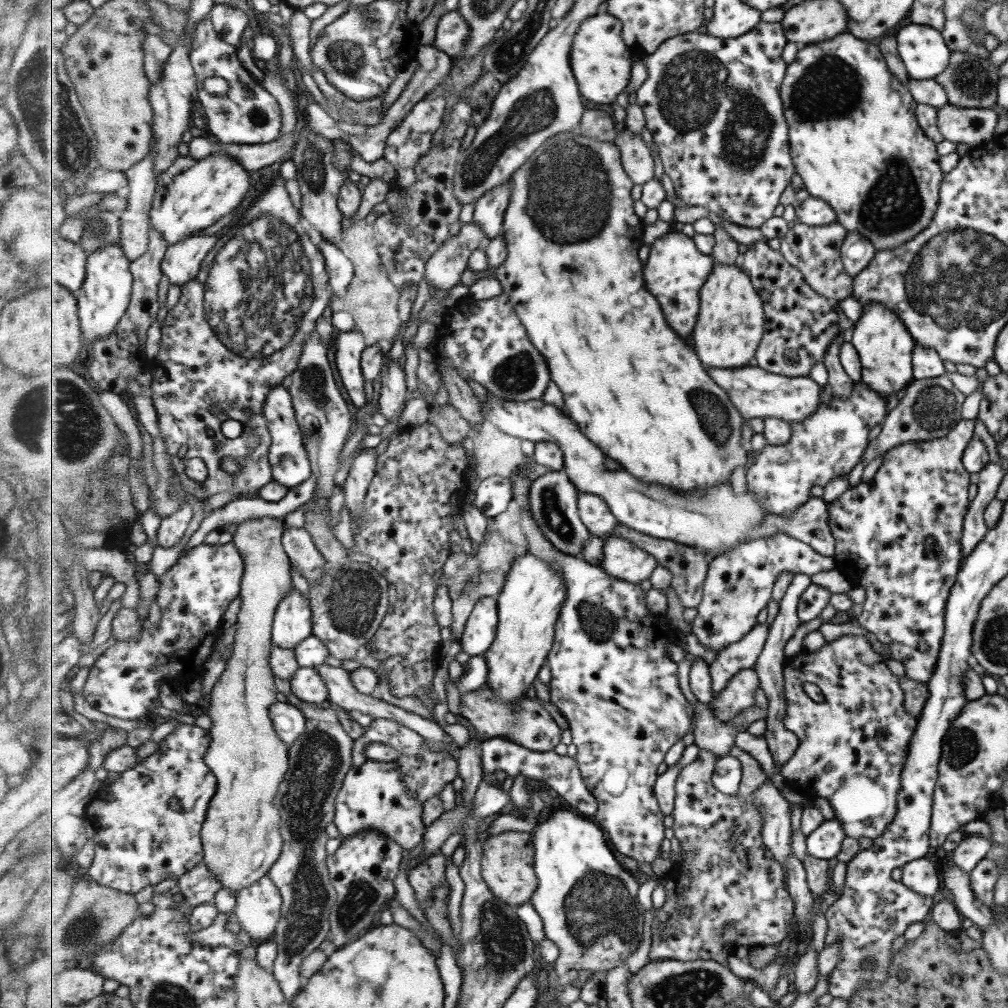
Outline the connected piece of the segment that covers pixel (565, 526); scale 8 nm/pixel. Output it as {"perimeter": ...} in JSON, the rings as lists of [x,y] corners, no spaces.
{"perimeter":[[[548,470],[546,474],[532,481],[530,501],[537,525],[554,547],[568,556],[583,558],[586,544],[593,535],[580,517],[578,492],[576,484],[565,470],[564,472]]]}

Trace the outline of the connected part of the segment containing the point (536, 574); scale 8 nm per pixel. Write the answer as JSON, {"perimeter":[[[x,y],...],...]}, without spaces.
{"perimeter":[[[527,551],[508,574],[504,589],[497,598],[500,624],[492,647],[484,654],[489,665],[488,686],[503,701],[518,702],[537,680],[541,666],[556,643],[556,626],[568,598],[562,574]]]}

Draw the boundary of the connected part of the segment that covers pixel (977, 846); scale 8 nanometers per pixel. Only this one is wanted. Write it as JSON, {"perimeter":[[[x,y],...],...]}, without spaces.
{"perimeter":[[[963,833],[957,846],[950,852],[951,862],[959,870],[969,873],[977,862],[986,856],[991,845],[991,840],[984,838],[981,834]]]}

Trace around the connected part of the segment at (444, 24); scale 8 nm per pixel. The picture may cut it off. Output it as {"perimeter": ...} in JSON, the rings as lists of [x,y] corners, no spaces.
{"perimeter":[[[458,10],[445,12],[440,17],[435,31],[432,44],[437,49],[445,51],[451,57],[465,52],[465,48],[469,44],[470,26]]]}

